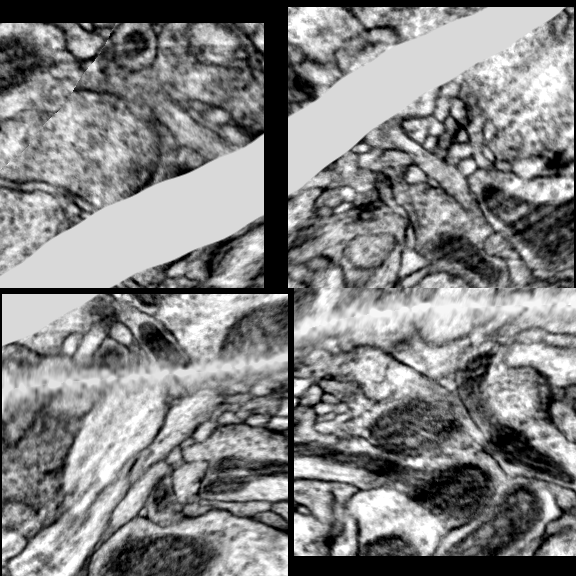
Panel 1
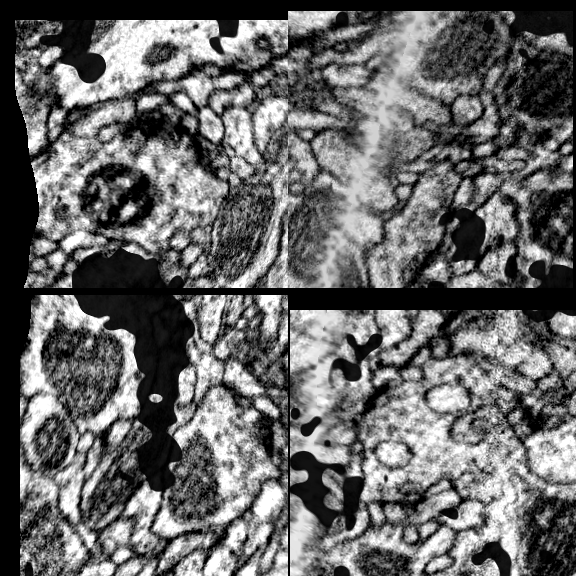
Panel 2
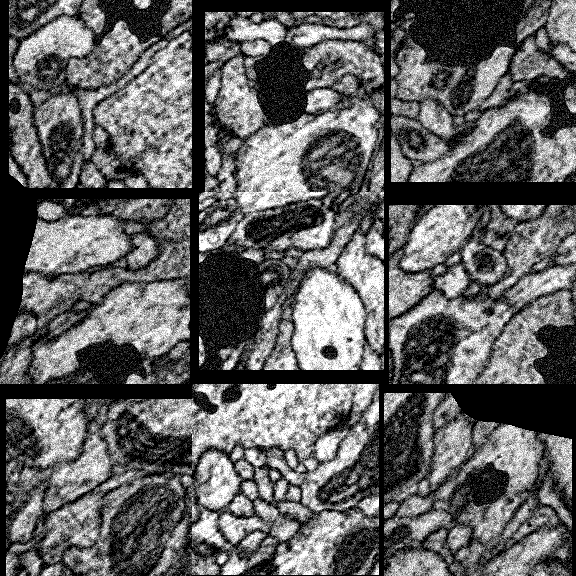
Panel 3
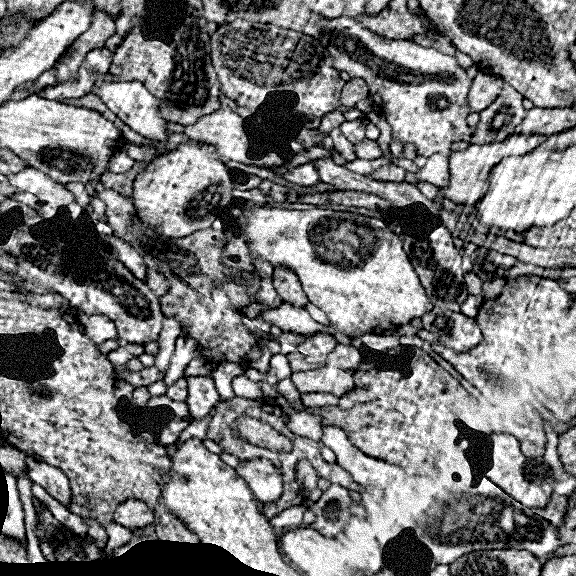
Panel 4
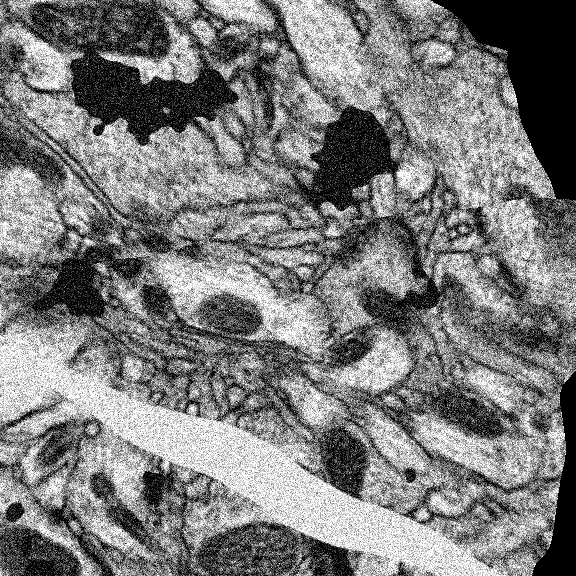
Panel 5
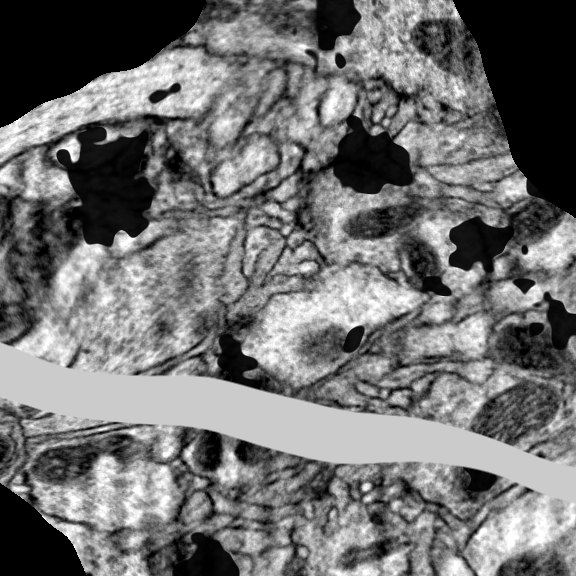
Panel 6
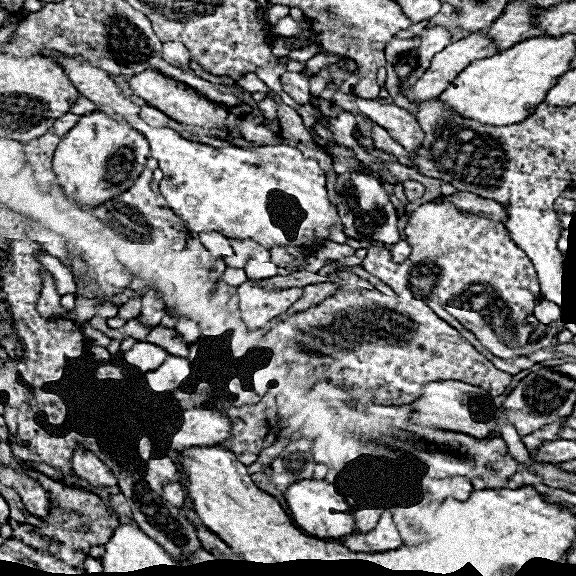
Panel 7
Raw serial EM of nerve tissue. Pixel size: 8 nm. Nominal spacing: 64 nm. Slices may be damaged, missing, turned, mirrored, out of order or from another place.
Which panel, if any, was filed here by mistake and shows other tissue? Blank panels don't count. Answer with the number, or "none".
2

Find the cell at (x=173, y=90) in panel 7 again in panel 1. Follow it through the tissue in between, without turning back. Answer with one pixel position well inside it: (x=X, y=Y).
(x=441, y=361)

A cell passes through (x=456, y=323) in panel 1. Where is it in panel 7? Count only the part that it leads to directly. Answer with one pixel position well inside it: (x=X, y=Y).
(x=100, y=158)

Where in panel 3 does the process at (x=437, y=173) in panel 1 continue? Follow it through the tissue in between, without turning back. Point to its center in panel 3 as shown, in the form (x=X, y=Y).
(x=233, y=528)

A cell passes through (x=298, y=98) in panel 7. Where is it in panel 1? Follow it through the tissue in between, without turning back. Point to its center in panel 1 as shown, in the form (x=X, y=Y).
(x=310, y=398)

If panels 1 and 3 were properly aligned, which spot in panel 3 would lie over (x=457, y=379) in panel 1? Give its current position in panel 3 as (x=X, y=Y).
(x=126, y=454)

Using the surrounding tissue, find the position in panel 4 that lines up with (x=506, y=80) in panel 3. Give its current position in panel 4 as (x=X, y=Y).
(x=422, y=39)

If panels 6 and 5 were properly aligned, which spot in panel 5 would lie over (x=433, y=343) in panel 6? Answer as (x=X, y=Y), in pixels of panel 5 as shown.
(x=294, y=385)

